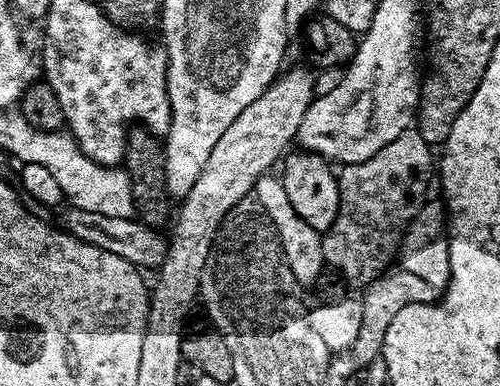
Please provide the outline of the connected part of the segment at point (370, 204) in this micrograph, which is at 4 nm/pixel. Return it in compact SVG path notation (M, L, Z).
M407 131L386 144L378 154L362 163L347 163L338 173L339 212L328 231L321 236L325 264L338 269L352 287L369 288L388 270L397 256L403 230L423 207L427 196L429 175L426 173L431 146L415 132Z

